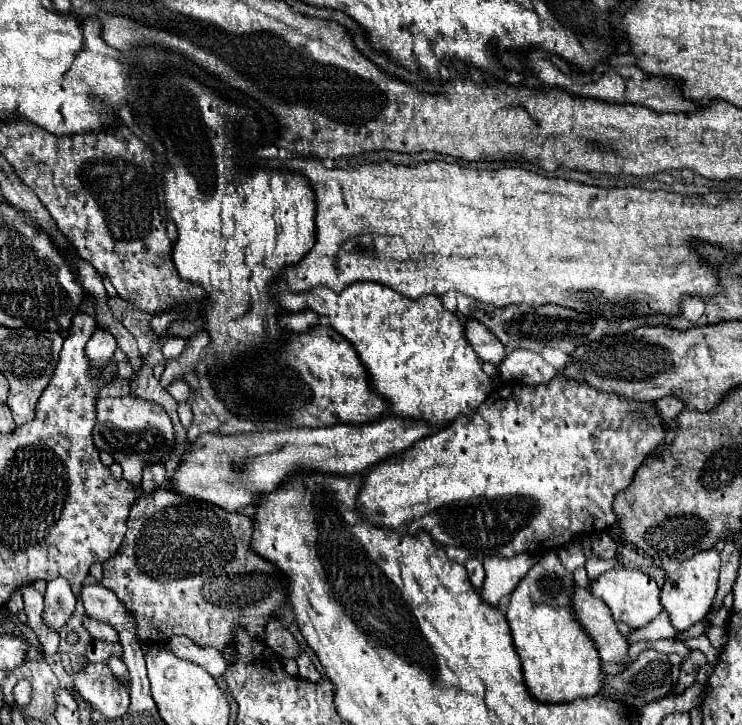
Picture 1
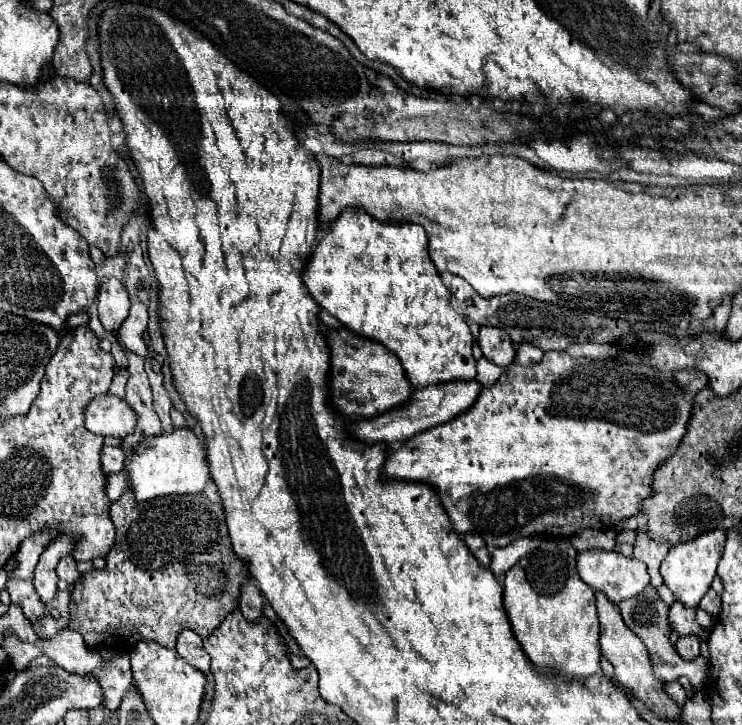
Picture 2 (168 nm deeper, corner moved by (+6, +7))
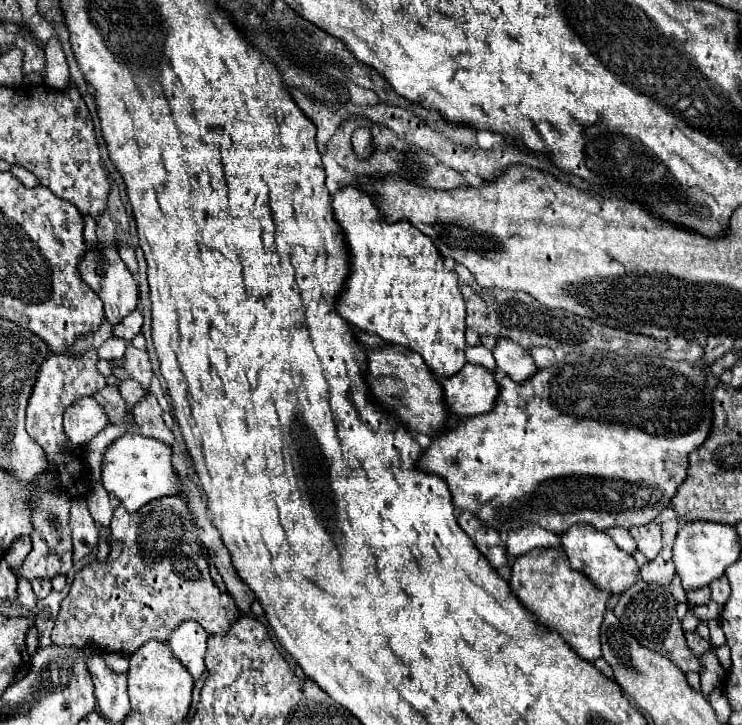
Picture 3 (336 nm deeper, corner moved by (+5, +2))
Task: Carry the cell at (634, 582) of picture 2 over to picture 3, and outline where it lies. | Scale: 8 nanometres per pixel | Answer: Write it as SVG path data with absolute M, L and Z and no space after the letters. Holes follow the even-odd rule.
M573 526L567 534L561 536L561 546L571 566L583 572L599 590L605 590L611 596L623 594L637 582L639 566L633 560L633 556L611 544L611 538L607 538L607 534L603 534L601 530L591 530L591 526Z

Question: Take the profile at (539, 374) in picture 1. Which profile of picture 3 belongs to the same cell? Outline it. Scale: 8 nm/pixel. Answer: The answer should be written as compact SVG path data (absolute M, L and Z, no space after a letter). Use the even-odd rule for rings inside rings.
M533 348L533 350L529 350L529 354L535 360L537 368L547 368L547 366L555 364L555 354L549 348Z

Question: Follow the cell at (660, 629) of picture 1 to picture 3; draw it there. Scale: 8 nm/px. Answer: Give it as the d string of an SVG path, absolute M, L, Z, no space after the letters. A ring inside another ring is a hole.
M709 602L705 606L689 606L689 612L693 616L697 616L699 620L711 620L711 618L717 618L719 616L719 604Z

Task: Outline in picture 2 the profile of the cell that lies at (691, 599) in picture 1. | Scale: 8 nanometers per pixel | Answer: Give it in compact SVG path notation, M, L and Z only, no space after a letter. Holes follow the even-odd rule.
M716 529L710 533L698 535L694 541L686 541L686 543L670 547L668 555L664 557L662 569L660 569L660 573L664 577L664 585L668 585L668 589L672 589L672 593L674 593L674 597L678 601L682 601L686 607L698 607L700 599L710 589L710 583L716 575L718 561L722 557L724 543L726 543L726 531Z

